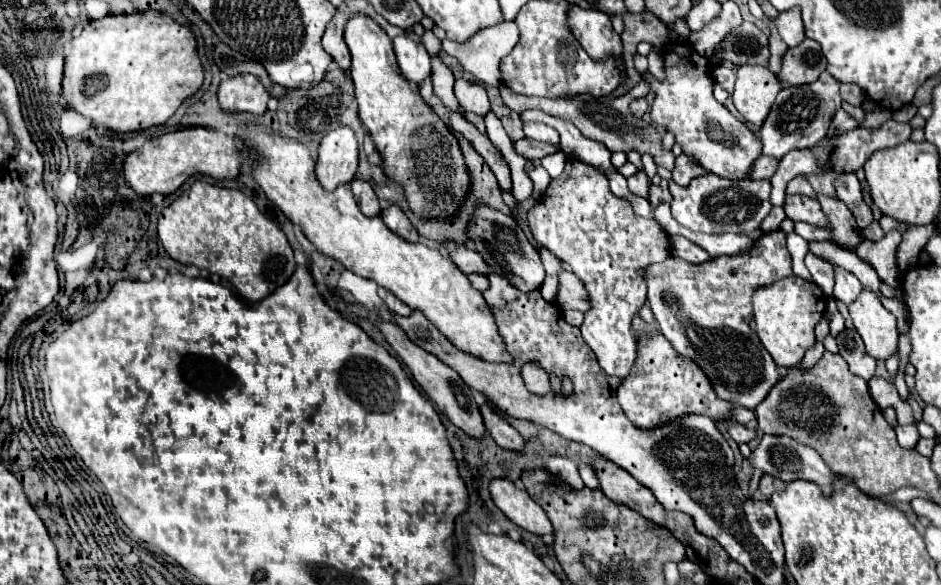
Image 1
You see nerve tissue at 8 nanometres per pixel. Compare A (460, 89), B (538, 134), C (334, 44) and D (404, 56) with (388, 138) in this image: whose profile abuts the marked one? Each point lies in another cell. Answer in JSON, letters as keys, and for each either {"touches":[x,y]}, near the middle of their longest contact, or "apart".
{"A":"apart","B":"apart","C":{"touches":[346,43]},"D":{"touches":[398,65]}}

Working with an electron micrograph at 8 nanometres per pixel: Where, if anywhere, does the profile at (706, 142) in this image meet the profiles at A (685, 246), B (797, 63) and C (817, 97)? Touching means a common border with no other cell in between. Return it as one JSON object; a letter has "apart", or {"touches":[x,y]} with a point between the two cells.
{"A":"apart","B":"apart","C":{"touches":[760,143]}}

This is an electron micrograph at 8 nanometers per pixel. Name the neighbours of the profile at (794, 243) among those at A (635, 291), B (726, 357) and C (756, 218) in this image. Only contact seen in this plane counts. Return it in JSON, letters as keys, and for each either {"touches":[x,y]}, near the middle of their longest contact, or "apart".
{"A":"apart","B":{"touches":[789,254]},"C":"apart"}

